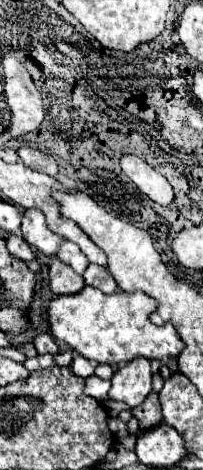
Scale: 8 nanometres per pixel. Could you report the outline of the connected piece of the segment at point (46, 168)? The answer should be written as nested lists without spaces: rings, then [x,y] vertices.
[[[23,145],[23,147],[17,151],[17,155],[21,157],[21,161],[23,161],[27,167],[31,167],[31,169],[35,169],[35,171],[39,171],[39,173],[47,173],[47,175],[51,175],[51,177],[57,175],[57,161],[55,161],[51,155],[45,155],[45,153],[41,153],[39,149],[33,149],[33,147],[29,147],[29,145]]]

